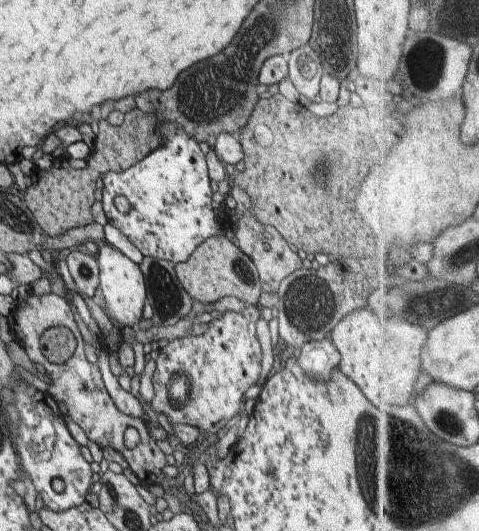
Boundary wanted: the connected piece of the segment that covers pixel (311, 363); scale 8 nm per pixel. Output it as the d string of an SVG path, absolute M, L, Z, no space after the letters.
M331 338L306 342L296 353L302 372L311 379L329 380L335 368L339 367L340 354Z

